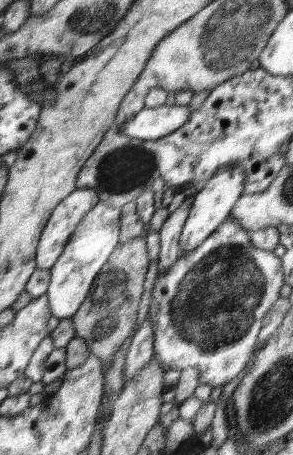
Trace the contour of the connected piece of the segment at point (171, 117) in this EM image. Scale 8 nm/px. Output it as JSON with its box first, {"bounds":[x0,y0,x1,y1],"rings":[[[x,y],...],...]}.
{"bounds":[119,104,196,140],"rings":[[[190,104],[186,106],[162,106],[161,108],[144,108],[128,123],[124,123],[119,131],[140,140],[160,140],[174,132],[181,131],[190,124],[196,112]]]}

